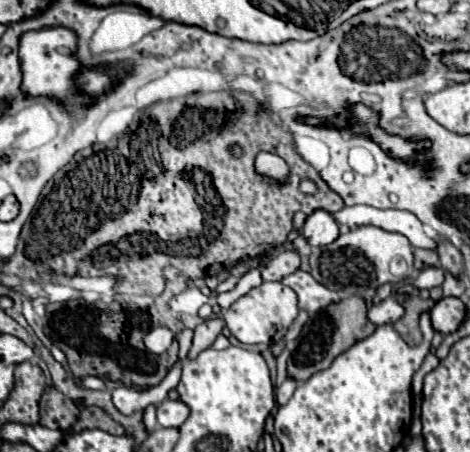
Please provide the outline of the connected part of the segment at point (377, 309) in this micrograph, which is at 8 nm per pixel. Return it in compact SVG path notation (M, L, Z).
M391 294L387 300L379 302L379 304L373 304L369 308L369 320L377 326L381 324L395 324L401 316L403 316L403 306L399 304L397 300L397 294Z

